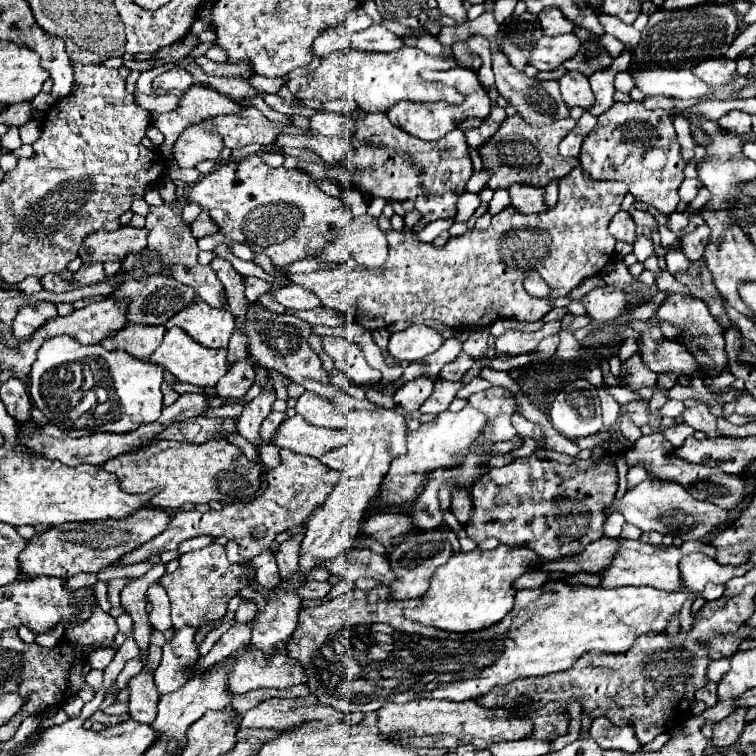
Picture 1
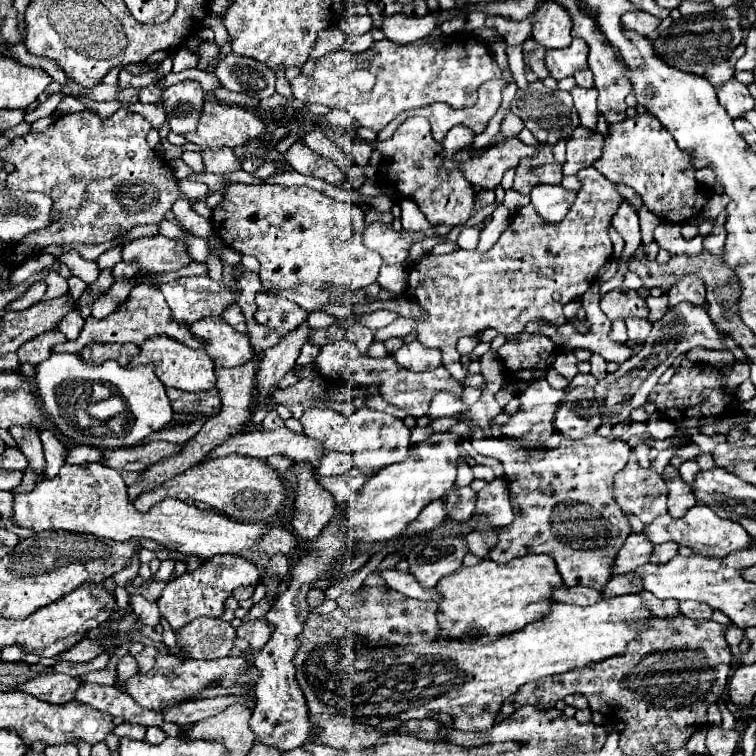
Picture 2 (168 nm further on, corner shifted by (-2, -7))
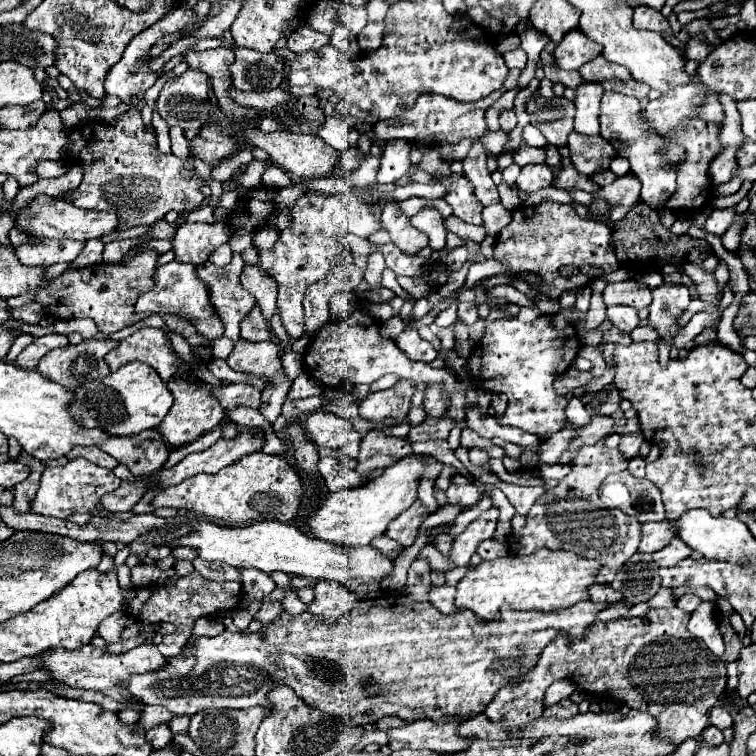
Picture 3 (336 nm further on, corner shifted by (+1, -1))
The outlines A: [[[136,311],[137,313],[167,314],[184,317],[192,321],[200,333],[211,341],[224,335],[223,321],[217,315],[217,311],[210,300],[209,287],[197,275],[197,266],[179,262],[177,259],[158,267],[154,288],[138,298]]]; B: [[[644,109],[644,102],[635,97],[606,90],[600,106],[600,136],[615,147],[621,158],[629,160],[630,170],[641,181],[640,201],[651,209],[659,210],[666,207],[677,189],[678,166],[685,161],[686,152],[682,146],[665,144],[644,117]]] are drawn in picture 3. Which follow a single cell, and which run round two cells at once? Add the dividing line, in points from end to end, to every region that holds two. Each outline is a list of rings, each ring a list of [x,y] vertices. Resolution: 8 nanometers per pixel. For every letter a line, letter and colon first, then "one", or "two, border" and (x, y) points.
A: one
B: one

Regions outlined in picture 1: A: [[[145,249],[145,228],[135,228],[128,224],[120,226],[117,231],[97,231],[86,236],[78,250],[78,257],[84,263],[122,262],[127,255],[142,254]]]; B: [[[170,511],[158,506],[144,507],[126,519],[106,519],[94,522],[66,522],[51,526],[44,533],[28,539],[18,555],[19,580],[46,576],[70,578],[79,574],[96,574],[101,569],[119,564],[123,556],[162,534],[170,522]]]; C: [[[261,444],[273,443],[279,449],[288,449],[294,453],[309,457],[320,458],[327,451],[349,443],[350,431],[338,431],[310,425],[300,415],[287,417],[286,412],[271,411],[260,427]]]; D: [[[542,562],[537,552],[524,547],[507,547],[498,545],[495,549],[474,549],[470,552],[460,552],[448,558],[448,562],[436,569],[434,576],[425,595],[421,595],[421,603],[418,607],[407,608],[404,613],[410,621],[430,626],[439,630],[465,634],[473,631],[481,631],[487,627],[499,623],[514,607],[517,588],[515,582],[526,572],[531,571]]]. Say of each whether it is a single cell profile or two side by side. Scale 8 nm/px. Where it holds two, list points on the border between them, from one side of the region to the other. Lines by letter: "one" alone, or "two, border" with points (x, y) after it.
A: one
B: one
C: two, border (287, 418), (277, 427), (271, 441)
D: one

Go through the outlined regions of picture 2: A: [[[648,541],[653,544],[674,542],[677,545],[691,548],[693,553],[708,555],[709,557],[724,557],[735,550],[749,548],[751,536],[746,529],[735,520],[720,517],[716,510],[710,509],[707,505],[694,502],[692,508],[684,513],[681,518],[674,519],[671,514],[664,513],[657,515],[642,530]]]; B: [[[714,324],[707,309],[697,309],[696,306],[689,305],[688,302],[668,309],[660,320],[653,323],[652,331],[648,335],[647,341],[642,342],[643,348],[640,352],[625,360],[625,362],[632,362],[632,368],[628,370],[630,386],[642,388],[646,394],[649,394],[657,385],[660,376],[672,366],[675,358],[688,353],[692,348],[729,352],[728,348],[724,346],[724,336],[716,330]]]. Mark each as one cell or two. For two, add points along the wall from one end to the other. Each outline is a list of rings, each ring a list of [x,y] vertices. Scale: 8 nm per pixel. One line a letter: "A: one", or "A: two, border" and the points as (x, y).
A: one
B: one

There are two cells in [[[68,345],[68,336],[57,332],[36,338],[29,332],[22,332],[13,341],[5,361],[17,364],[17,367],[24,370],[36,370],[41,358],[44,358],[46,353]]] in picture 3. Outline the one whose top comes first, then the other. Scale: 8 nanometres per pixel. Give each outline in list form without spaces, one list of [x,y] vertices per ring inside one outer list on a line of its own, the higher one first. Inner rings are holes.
[[[22,332],[20,335],[18,335],[18,337],[16,337],[16,340],[13,341],[12,348],[9,349],[5,361],[8,363],[14,363],[20,352],[26,346],[28,346],[32,340],[34,340],[34,335],[31,333],[29,334],[29,332]]]
[[[57,332],[45,334],[41,337],[34,337],[34,340],[17,356],[14,364],[17,364],[17,367],[23,368],[24,370],[36,370],[41,358],[44,358],[46,353],[68,345],[68,336],[58,334]]]

